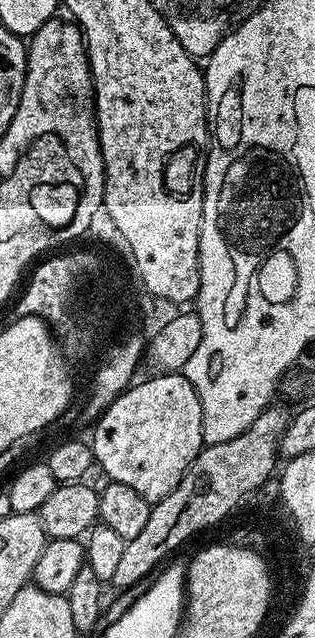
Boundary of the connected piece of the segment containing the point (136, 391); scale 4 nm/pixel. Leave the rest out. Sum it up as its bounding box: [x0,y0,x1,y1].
[92,373,201,505]

